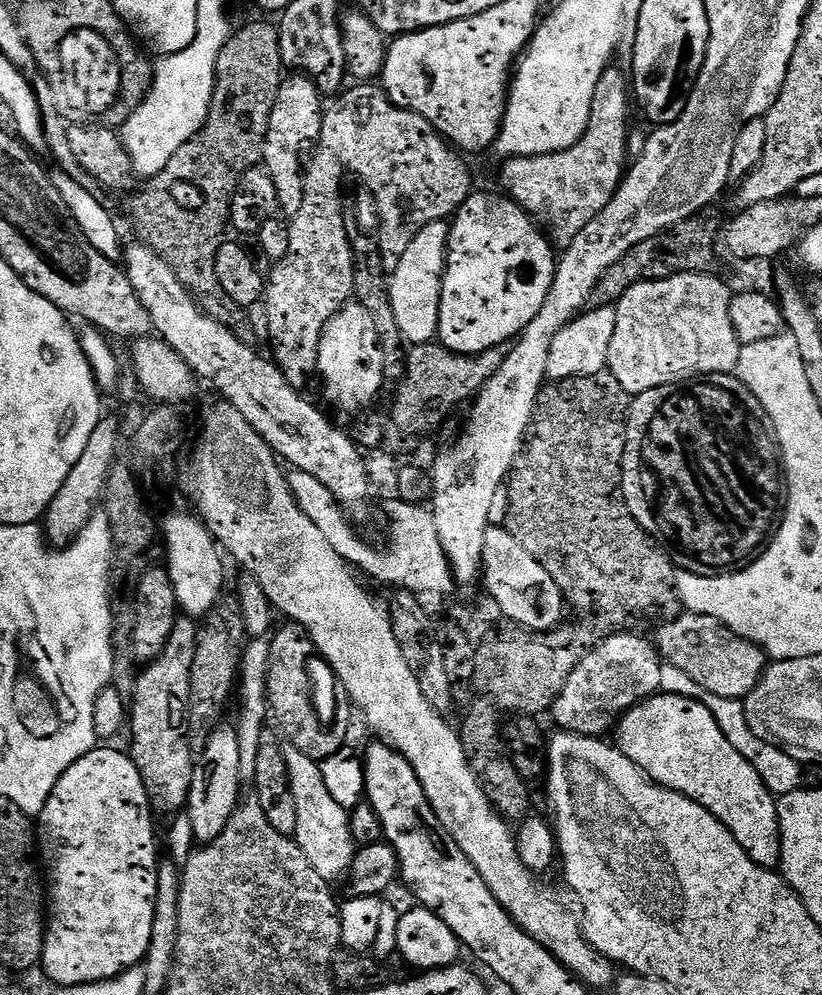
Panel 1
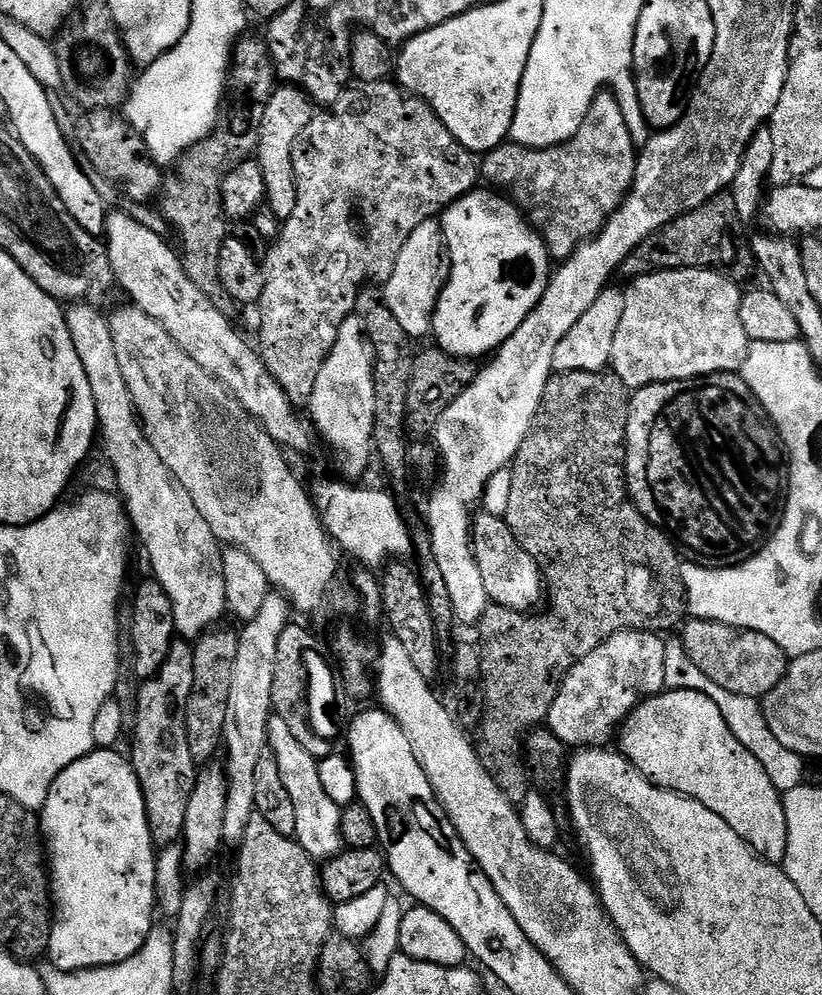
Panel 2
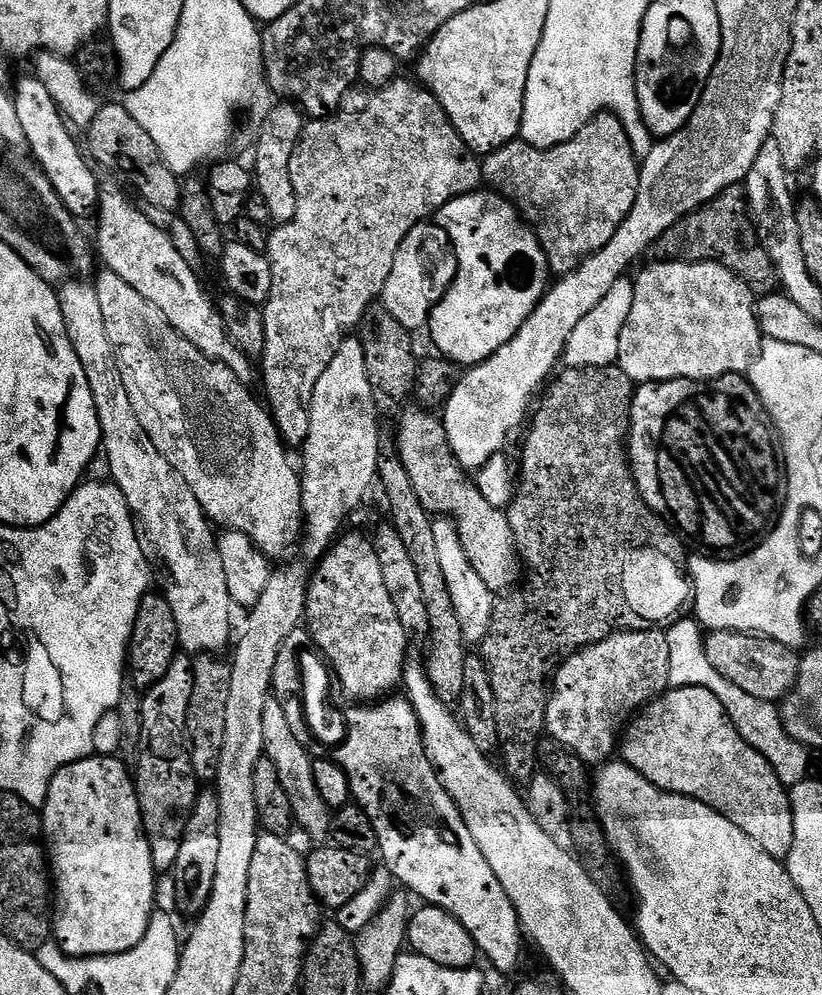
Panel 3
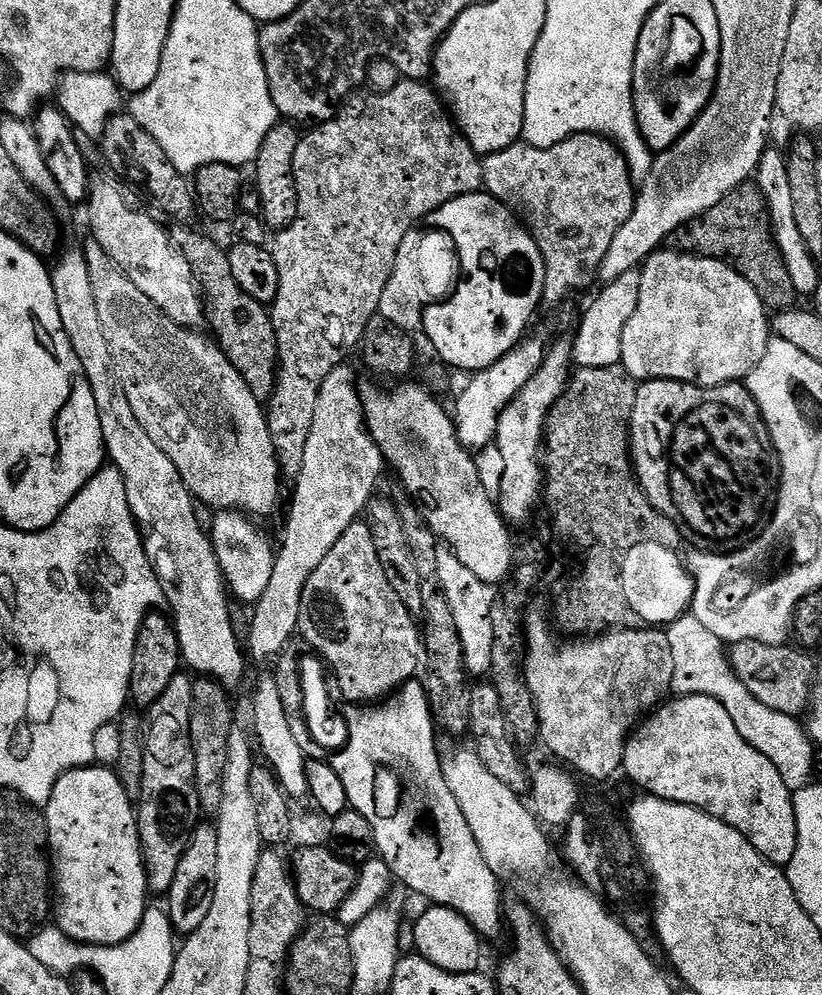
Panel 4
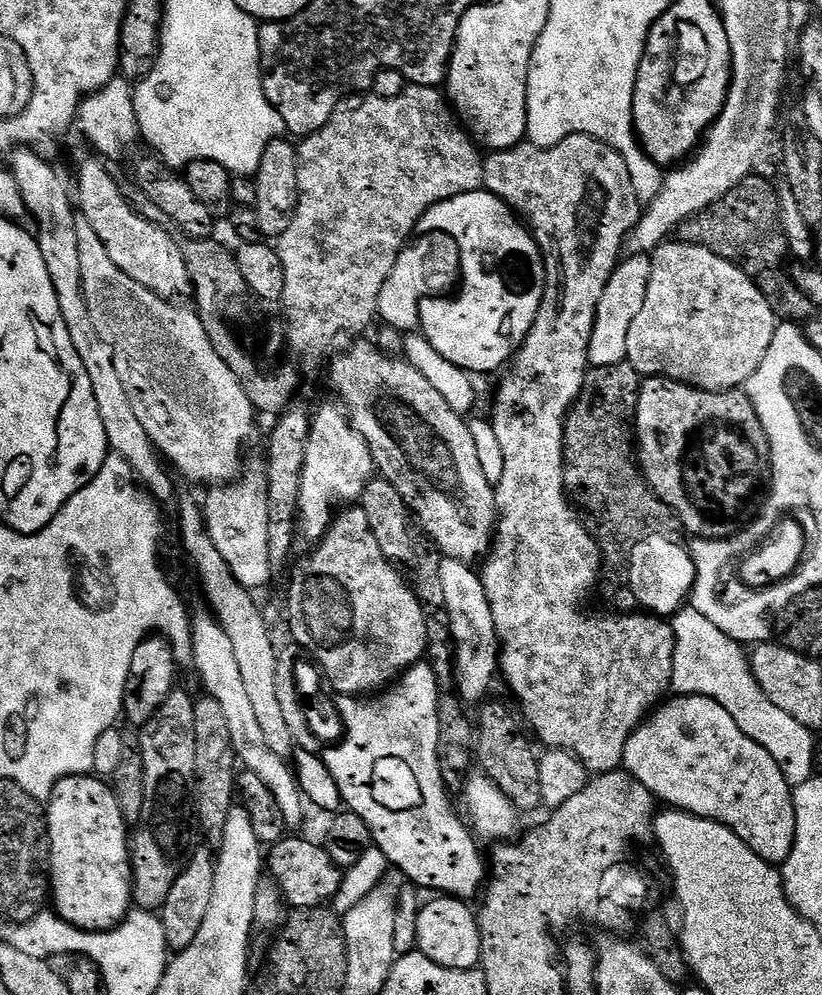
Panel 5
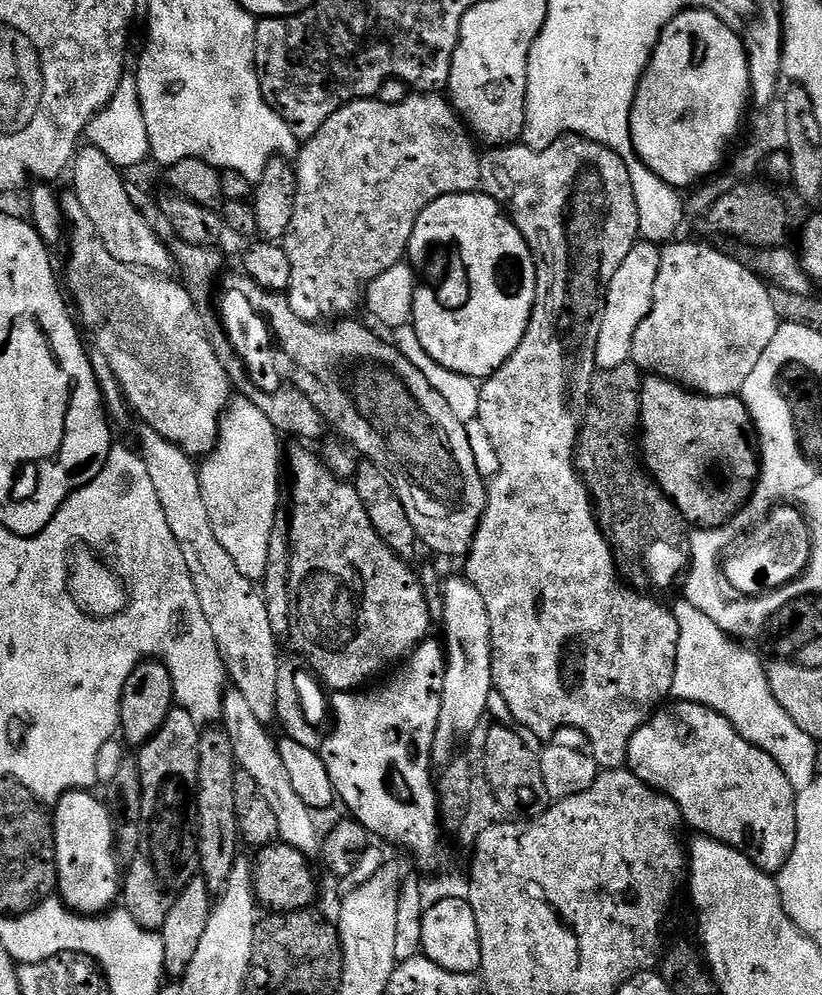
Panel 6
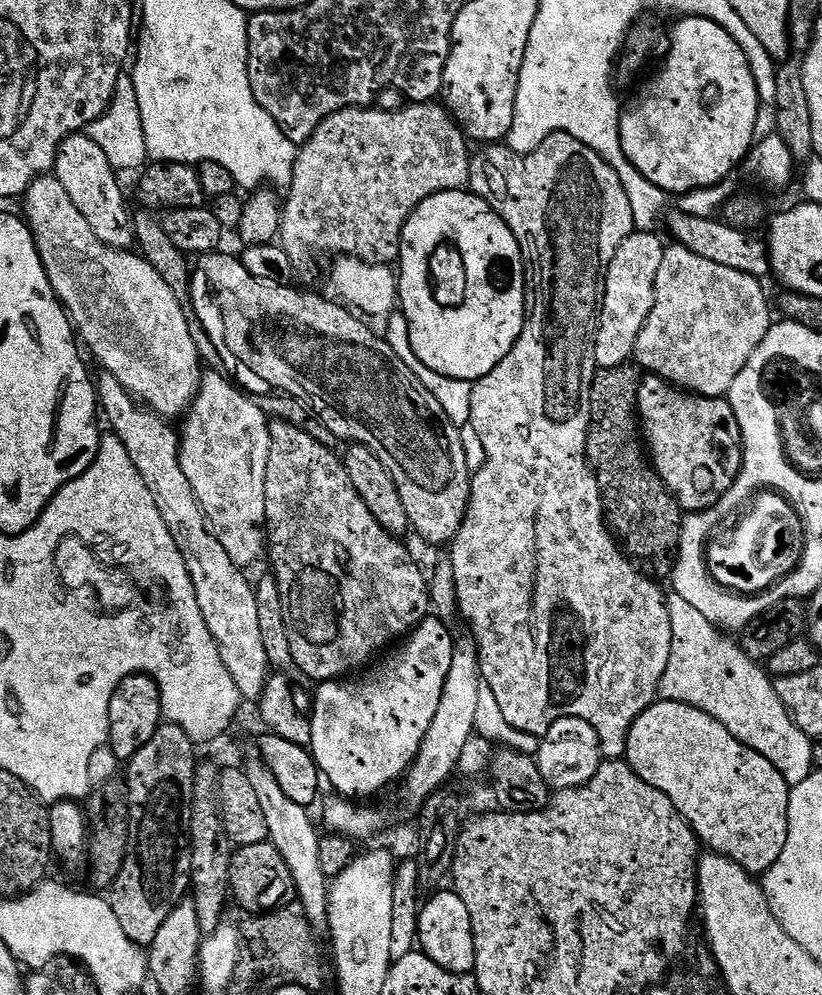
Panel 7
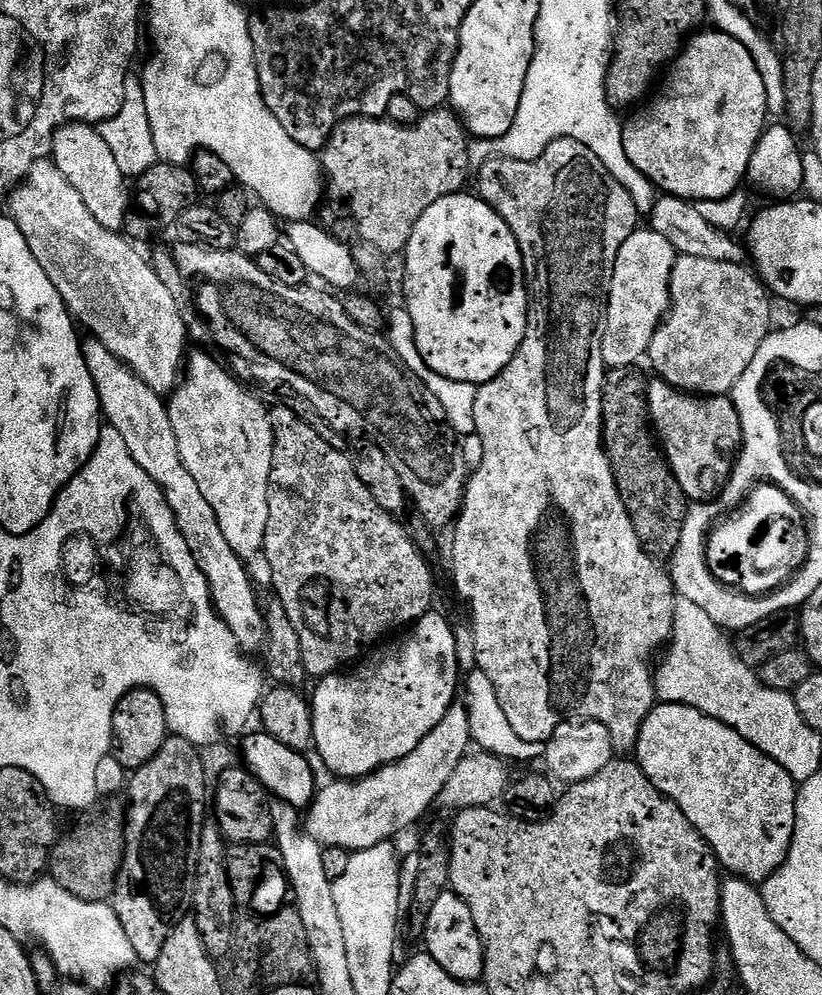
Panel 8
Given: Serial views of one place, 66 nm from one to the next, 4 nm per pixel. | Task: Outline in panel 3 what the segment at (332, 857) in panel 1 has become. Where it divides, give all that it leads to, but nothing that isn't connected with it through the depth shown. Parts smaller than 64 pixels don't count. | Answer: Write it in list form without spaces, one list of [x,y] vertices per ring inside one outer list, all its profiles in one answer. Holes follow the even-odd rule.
[[[269,698],[262,713],[262,742],[264,755],[274,762],[274,770],[278,770],[278,778],[286,789],[286,798],[290,798],[292,814],[297,825],[300,824],[312,836],[327,837],[330,832],[330,809],[322,802],[322,794],[318,794],[318,786],[314,786],[313,756],[294,739],[290,726],[286,723],[286,713],[274,698]]]

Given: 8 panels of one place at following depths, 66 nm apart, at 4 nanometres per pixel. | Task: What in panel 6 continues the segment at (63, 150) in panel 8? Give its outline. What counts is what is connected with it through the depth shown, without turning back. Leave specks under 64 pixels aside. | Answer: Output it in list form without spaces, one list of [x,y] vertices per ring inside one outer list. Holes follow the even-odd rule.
[[[84,146],[76,153],[70,165],[72,176],[71,191],[82,202],[82,210],[86,210],[86,218],[94,222],[94,230],[99,234],[101,242],[122,262],[131,268],[139,268],[148,274],[168,274],[173,271],[170,250],[150,230],[146,218],[138,214],[134,202],[130,202],[128,184],[123,180],[121,169],[115,168],[102,154],[102,150]]]

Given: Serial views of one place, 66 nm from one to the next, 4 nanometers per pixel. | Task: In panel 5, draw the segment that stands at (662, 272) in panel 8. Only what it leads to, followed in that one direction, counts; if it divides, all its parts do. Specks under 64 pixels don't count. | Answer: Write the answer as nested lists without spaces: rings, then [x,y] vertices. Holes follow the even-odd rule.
[[[632,256],[616,265],[614,274],[598,302],[594,334],[590,334],[588,362],[591,367],[625,363],[628,355],[626,338],[630,335],[630,322],[638,318],[638,310],[642,310],[642,302],[646,302],[646,290],[651,273],[652,261],[648,256]]]

